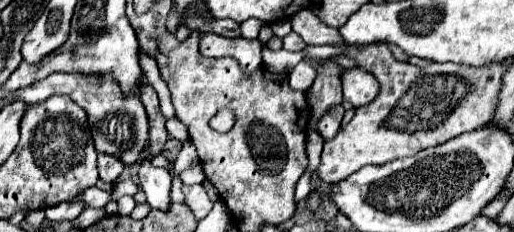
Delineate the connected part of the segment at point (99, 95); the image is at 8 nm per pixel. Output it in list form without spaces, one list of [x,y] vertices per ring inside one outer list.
[[[52,73],[50,77],[46,77],[44,81],[32,85],[32,87],[26,87],[26,89],[20,89],[16,91],[16,97],[22,99],[24,103],[40,103],[44,101],[46,97],[50,95],[68,95],[76,105],[80,105],[86,115],[88,115],[88,123],[90,123],[90,129],[92,129],[92,139],[94,139],[94,147],[98,153],[108,153],[108,155],[114,155],[118,157],[124,165],[136,165],[144,151],[148,149],[148,115],[146,115],[146,109],[140,101],[138,95],[128,95],[124,97],[124,93],[120,93],[120,85],[116,85],[116,81],[112,81],[112,77],[84,77],[82,73]]]

